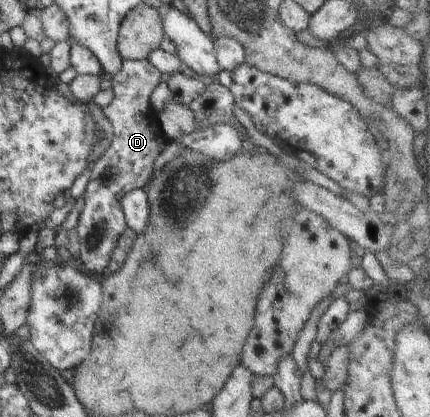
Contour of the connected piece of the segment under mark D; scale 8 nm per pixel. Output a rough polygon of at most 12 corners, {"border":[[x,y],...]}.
{"border":[[123,60],[108,150],[92,166],[75,228],[78,262],[100,276],[168,139],[150,95],[162,73]]}

